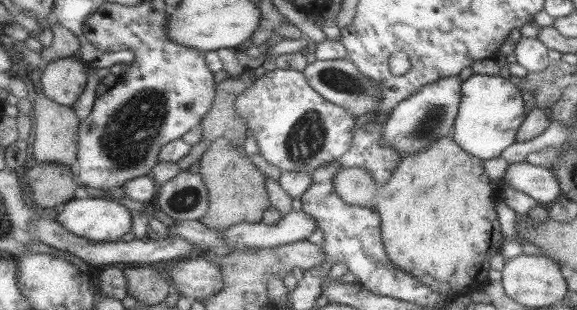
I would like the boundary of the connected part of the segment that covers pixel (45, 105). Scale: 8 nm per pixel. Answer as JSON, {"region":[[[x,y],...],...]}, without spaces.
{"region":[[[39,93],[36,95],[33,109],[34,121],[36,121],[33,157],[42,163],[60,163],[68,167],[72,166],[76,162],[80,126],[79,118],[73,107],[59,105],[43,93]]]}

